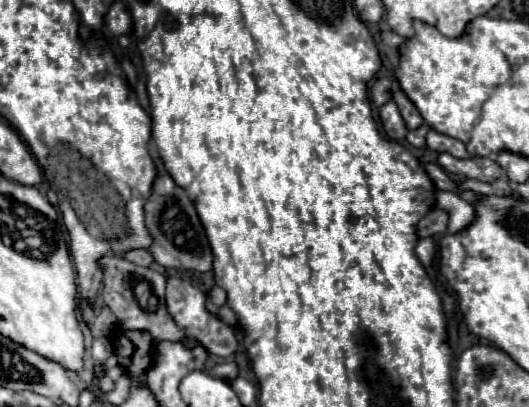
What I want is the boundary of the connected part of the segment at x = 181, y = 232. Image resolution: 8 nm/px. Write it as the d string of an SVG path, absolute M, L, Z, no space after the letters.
M156 161L156 167L160 169L160 175L154 181L152 197L146 203L146 227L154 239L154 247L150 247L150 253L162 267L174 267L174 269L182 267L200 273L212 271L214 255L206 239L206 231L200 223L200 217L194 209L194 203L188 199L186 191L182 191L182 187L178 187L170 179L170 175L164 173L160 161Z

